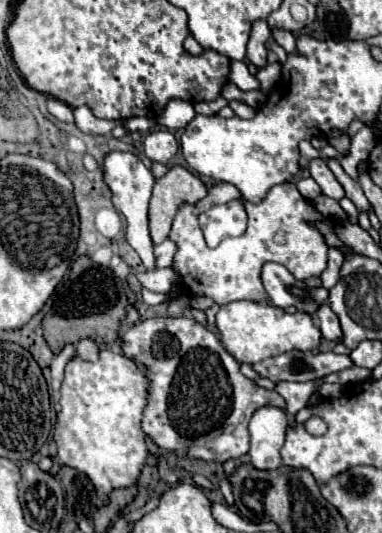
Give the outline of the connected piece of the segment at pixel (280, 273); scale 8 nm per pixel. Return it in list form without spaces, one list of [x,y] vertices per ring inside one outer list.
[[[267,262],[261,270],[261,280],[271,304],[279,308],[295,306],[301,312],[315,314],[321,304],[327,302],[329,292],[325,288],[307,288],[305,282],[297,280],[283,264]]]

